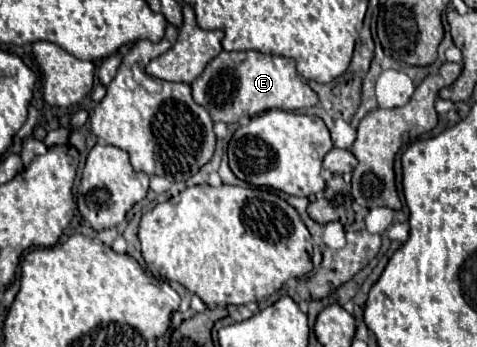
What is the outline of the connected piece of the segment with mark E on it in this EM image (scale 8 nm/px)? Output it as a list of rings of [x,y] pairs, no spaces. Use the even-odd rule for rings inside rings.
[[[221,51],[205,71],[191,83],[193,99],[203,105],[213,121],[237,123],[241,117],[253,117],[265,109],[297,111],[317,103],[317,95],[307,81],[295,71],[295,63],[289,57],[265,55],[257,51]]]

